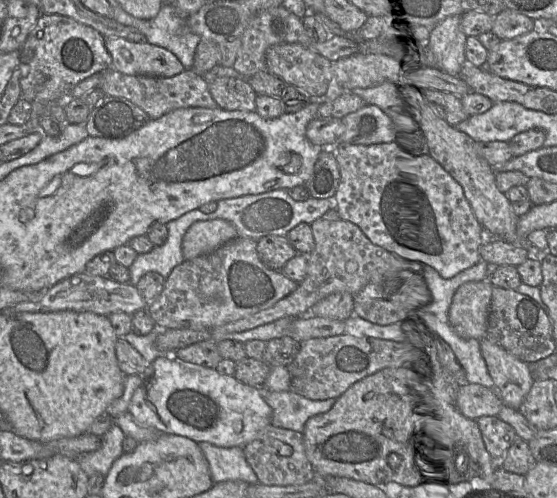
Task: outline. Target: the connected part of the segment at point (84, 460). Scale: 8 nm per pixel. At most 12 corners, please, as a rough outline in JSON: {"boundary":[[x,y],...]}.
{"boundary":[[113,424],[97,450],[77,455],[88,476],[105,477],[124,453],[123,431]]}

